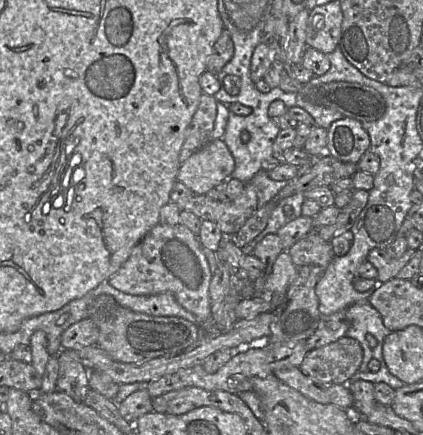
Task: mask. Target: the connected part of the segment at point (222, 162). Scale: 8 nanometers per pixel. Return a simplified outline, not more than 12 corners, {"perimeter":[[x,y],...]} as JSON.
{"perimeter":[[222,139],[210,140],[179,168],[196,195],[226,182],[235,167]]}

